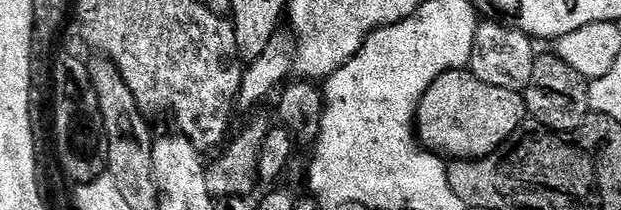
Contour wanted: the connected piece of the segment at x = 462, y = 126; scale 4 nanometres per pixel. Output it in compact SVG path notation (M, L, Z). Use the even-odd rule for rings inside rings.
M464 69L445 73L429 85L415 114L415 133L426 150L440 157L451 161L484 159L523 126L527 118L527 101L520 92L485 85L485 81Z

